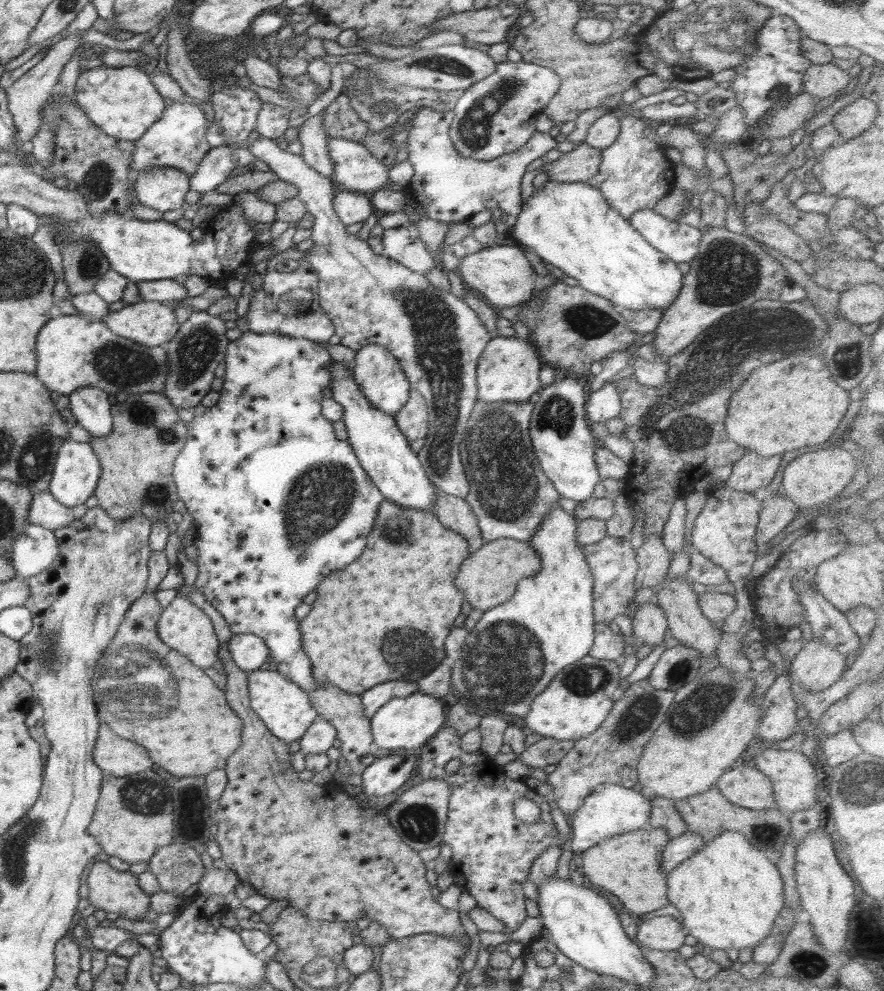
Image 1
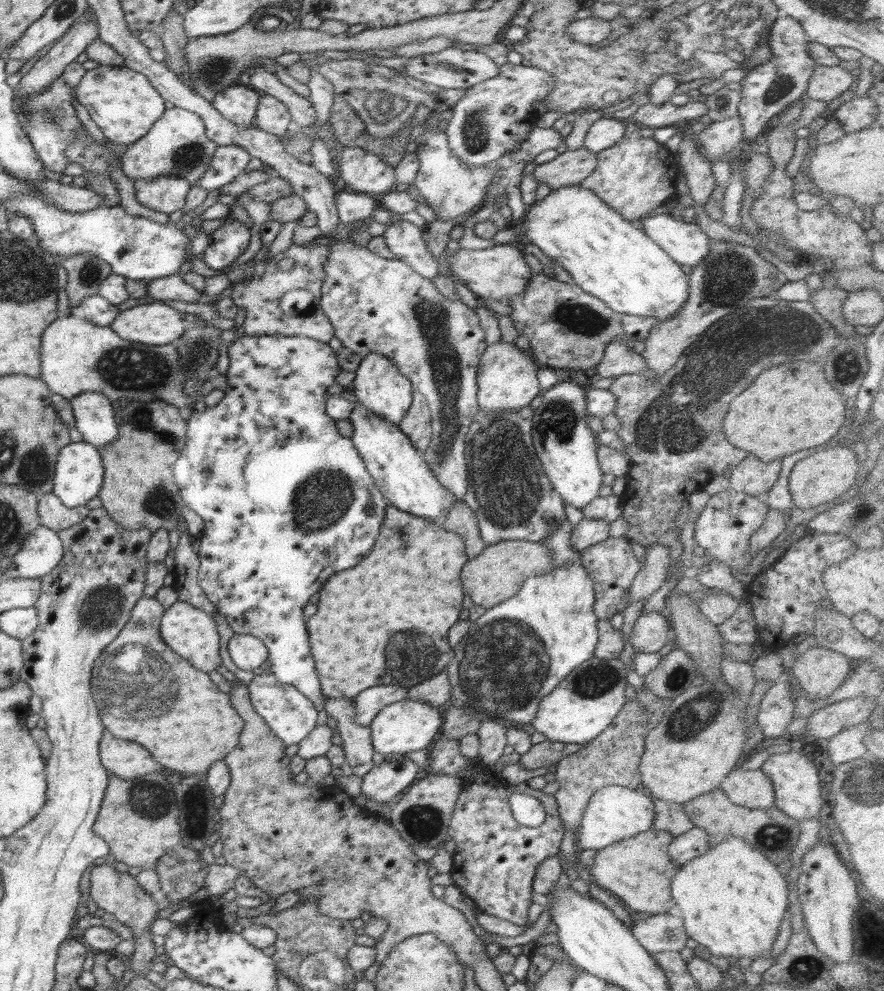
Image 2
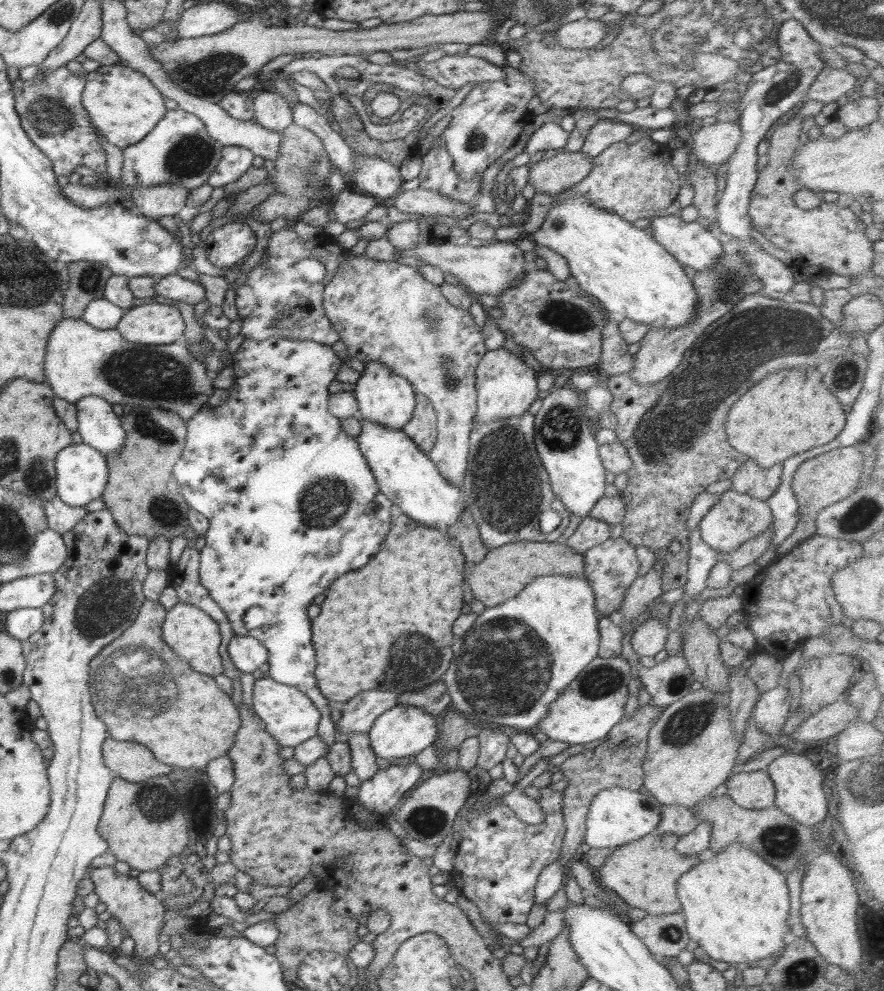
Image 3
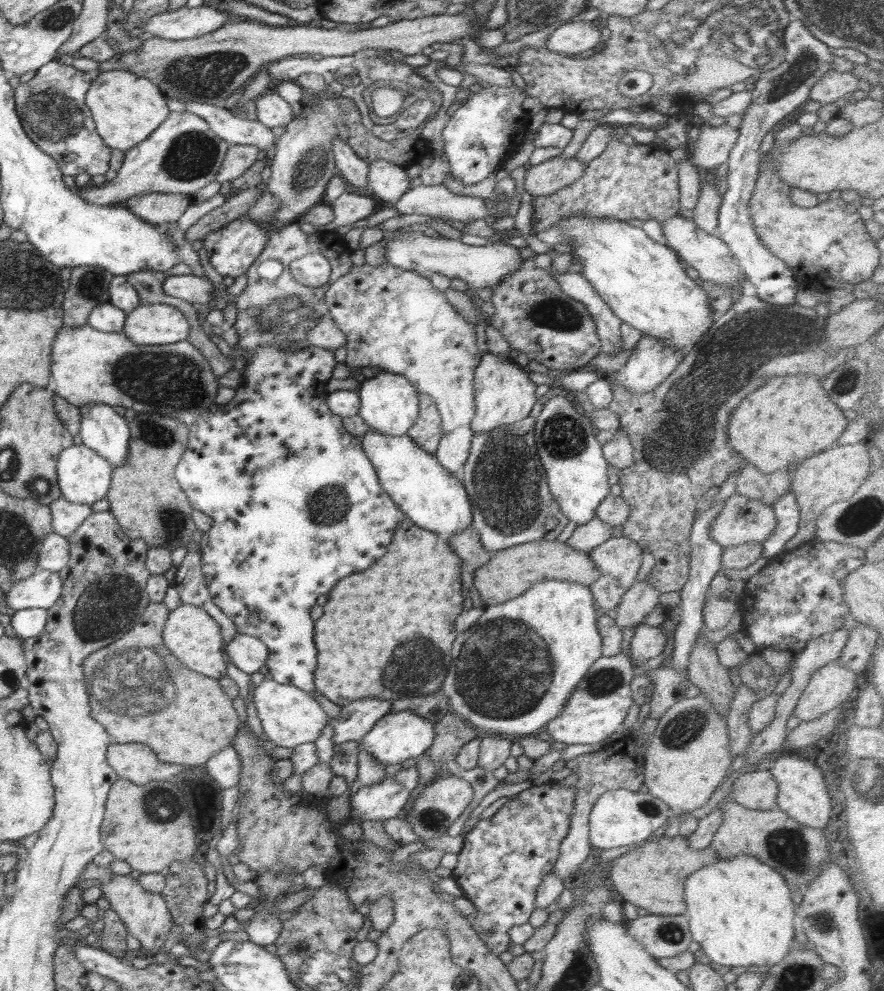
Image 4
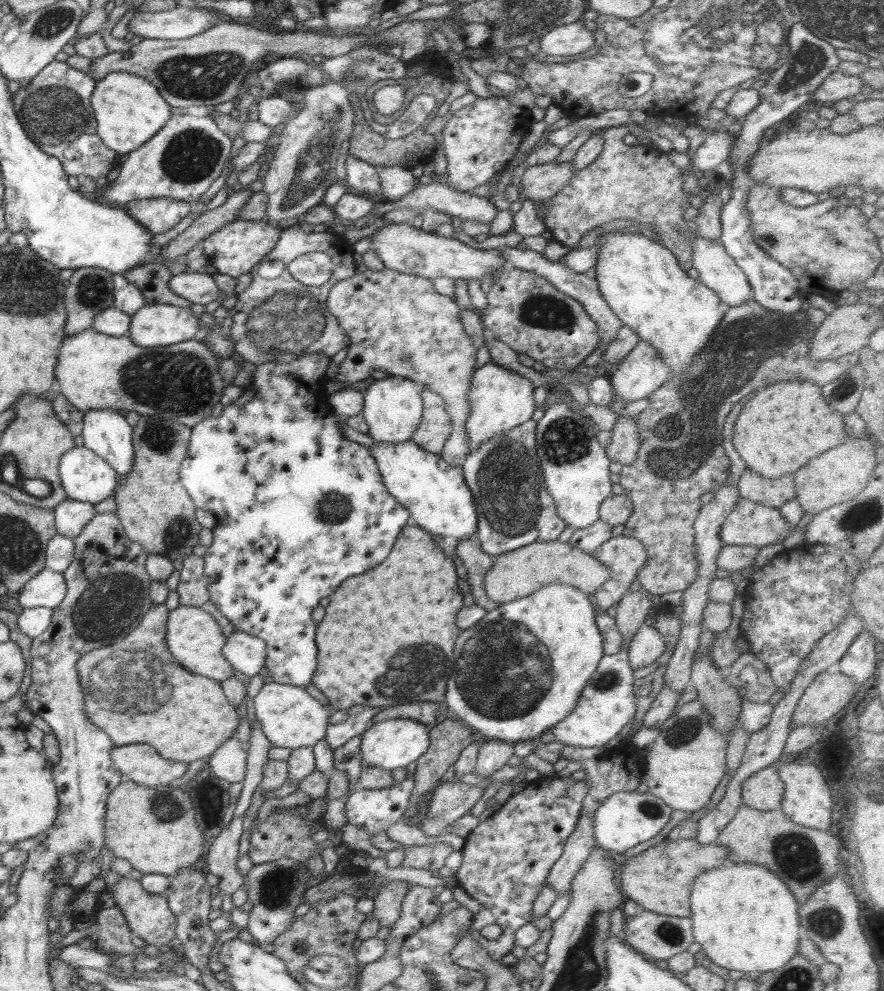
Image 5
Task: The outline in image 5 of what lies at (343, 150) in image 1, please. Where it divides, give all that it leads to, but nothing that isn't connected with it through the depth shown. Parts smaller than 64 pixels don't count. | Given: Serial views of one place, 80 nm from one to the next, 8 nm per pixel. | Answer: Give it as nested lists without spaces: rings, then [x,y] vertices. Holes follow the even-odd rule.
[[[391,164],[388,167],[378,167],[381,182],[381,193],[386,201],[396,201],[405,194],[412,192],[418,186],[419,171],[413,168]]]

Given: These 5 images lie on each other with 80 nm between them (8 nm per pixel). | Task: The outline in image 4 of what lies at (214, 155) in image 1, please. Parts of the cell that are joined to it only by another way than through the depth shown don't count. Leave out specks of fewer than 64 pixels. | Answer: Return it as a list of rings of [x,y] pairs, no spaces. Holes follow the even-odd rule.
[[[230,145],[214,181],[223,183],[242,176],[257,161],[259,151],[254,146]]]

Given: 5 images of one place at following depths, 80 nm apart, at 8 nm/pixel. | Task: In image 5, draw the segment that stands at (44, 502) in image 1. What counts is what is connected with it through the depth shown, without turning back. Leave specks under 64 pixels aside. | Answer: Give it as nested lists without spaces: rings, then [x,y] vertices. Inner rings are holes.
[[[71,499],[60,502],[53,512],[57,532],[73,540],[97,514],[94,505]]]

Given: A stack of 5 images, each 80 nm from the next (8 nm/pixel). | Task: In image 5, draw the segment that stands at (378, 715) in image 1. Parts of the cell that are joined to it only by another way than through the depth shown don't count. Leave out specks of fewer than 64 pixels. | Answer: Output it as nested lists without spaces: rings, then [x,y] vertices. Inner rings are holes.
[[[391,718],[368,726],[362,734],[361,752],[364,767],[376,767],[389,770],[408,767],[418,761],[429,747],[429,732],[423,724],[410,718]]]

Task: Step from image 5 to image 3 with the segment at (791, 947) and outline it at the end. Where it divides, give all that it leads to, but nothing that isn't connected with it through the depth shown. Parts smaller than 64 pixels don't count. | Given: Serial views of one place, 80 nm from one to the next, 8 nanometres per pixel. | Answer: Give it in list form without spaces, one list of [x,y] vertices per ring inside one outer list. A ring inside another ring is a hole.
[[[732,843],[719,853],[715,853],[711,859],[694,865],[677,880],[677,895],[689,937],[698,942],[710,958],[732,966],[780,957],[792,937],[790,931],[792,921],[787,921],[790,897],[784,880],[786,875],[782,874],[759,854],[740,843]]]

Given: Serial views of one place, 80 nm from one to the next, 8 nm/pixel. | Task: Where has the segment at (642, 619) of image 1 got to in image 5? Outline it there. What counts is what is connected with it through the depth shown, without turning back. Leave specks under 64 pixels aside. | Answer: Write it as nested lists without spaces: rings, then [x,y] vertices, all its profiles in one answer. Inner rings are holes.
[[[643,623],[628,644],[629,663],[636,670],[656,662],[666,646],[662,635],[653,627]]]

